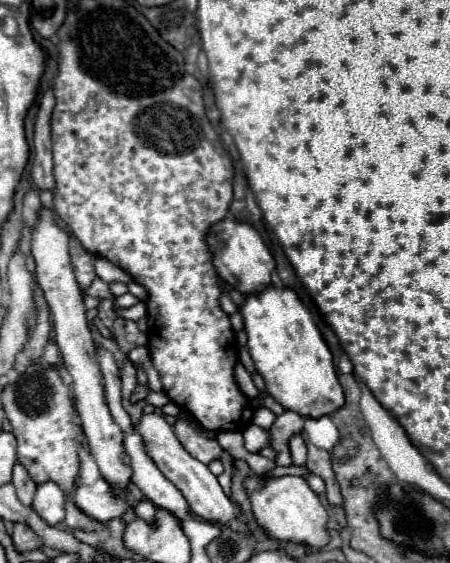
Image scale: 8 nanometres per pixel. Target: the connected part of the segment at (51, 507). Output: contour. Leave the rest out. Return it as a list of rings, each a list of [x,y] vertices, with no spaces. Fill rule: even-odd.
[[[46,482],[38,486],[32,508],[46,524],[58,526],[64,522],[64,504],[66,504],[66,498],[62,490],[54,482]]]

